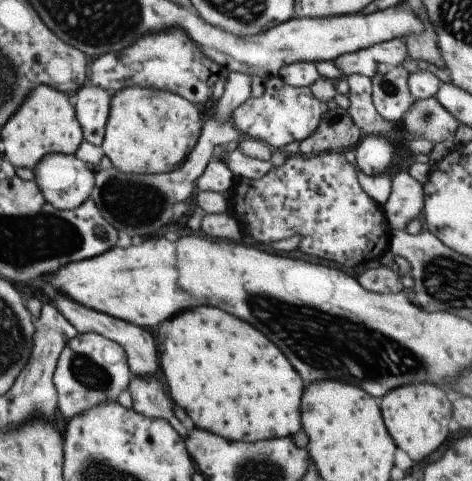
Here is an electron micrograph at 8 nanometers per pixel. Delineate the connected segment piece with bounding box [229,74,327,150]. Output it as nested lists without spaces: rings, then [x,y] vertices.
[[[271,74],[262,81],[263,93],[260,97],[246,98],[230,114],[231,124],[241,134],[241,138],[255,139],[264,142],[273,150],[281,150],[282,146],[309,136],[318,120],[327,110],[327,103],[317,100],[309,87],[294,87],[285,84],[278,74]]]

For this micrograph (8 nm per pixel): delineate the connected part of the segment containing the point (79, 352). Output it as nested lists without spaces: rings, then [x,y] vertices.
[[[77,333],[65,343],[52,372],[59,416],[71,418],[95,404],[115,401],[119,392],[127,388],[131,375],[125,351],[119,344],[97,333]]]

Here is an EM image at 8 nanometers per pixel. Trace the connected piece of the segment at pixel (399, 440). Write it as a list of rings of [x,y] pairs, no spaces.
[[[409,384],[387,392],[381,398],[381,416],[383,424],[395,442],[413,462],[423,462],[433,450],[437,450],[443,440],[447,438],[449,418],[451,418],[451,404],[445,392],[438,386],[431,384]]]

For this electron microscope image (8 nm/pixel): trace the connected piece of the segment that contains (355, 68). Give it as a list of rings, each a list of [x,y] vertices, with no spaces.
[[[395,37],[384,43],[338,56],[333,62],[342,76],[357,73],[370,79],[381,68],[401,65],[407,56],[404,38]]]

